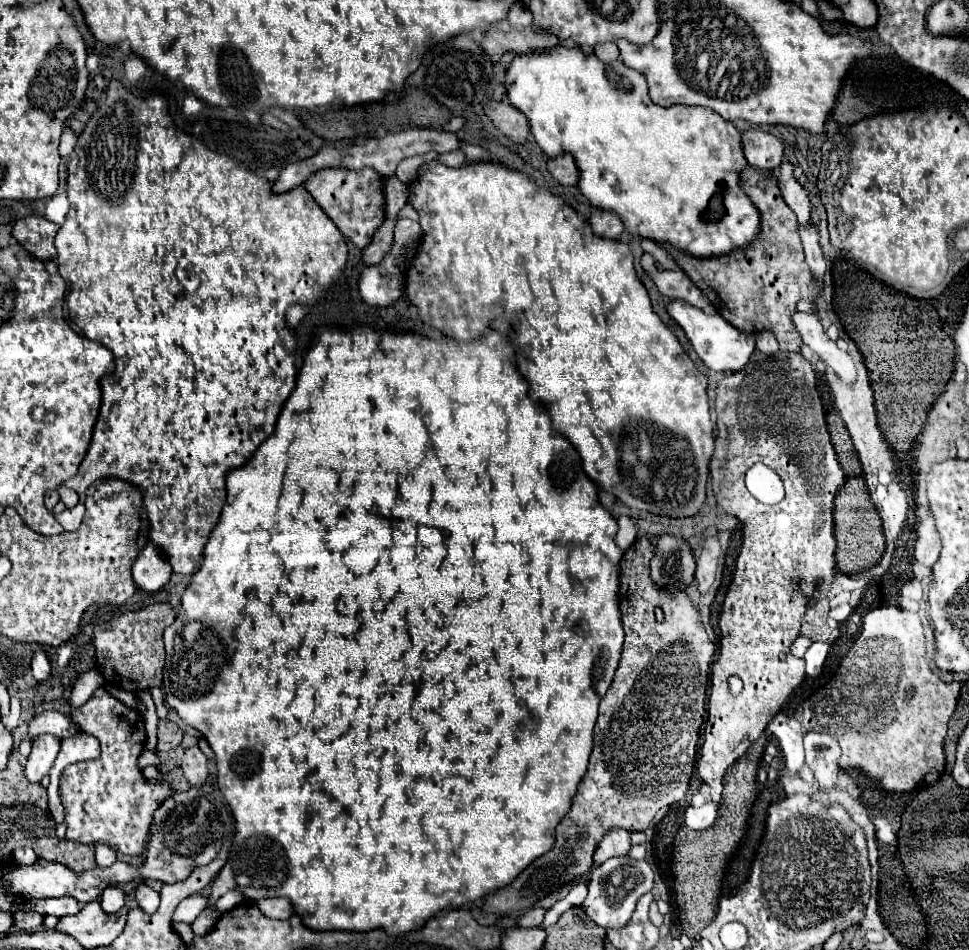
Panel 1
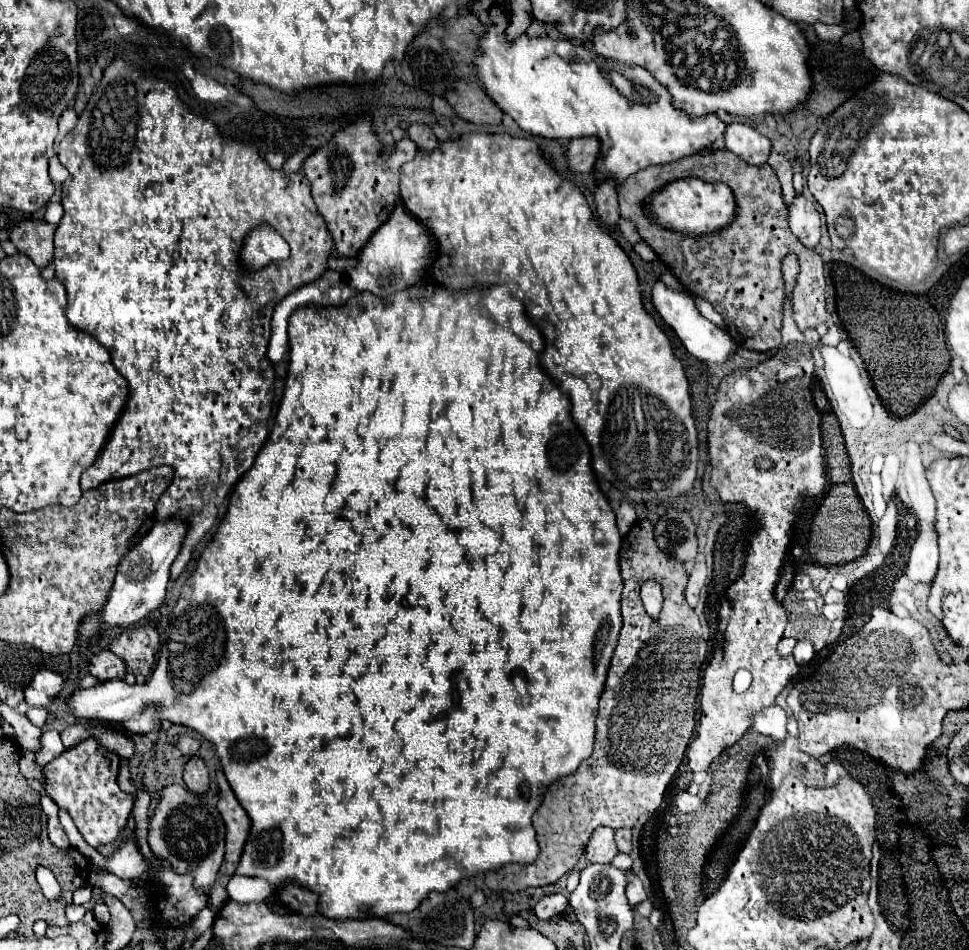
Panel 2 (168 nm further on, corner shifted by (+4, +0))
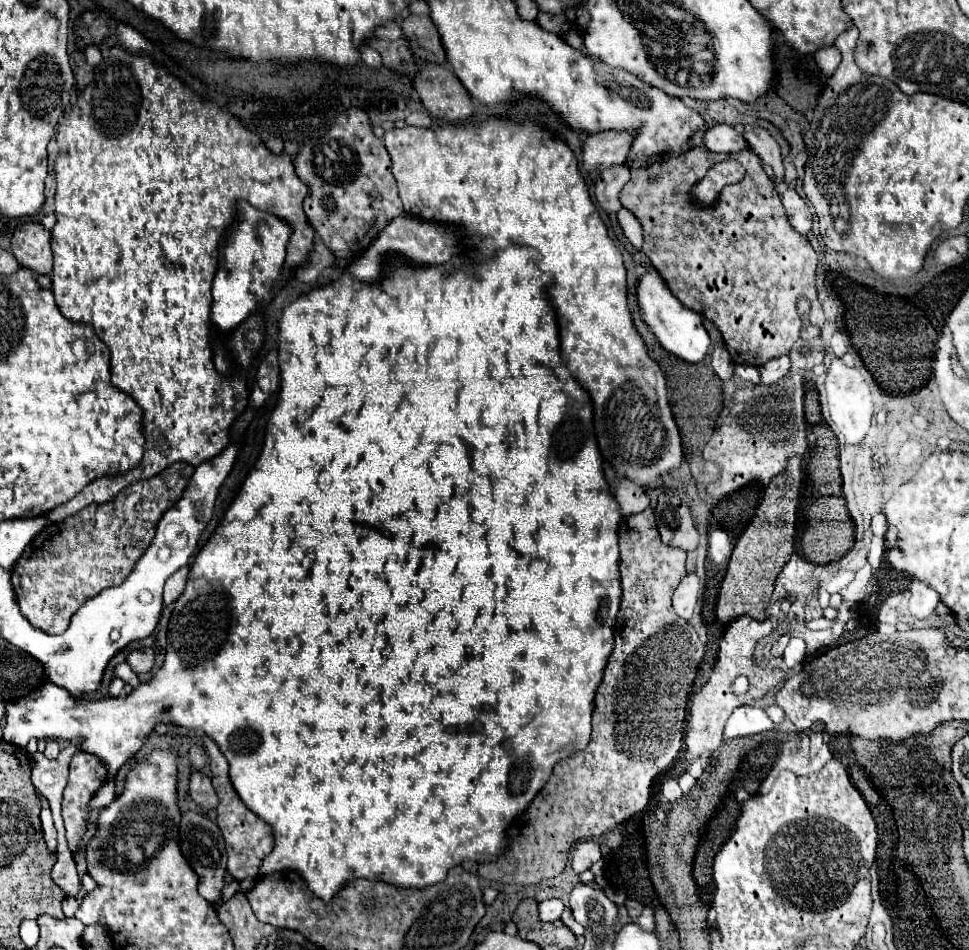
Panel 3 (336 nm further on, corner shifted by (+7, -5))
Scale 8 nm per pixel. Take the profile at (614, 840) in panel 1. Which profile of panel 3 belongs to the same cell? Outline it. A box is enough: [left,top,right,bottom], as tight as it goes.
[572,841,602,873]

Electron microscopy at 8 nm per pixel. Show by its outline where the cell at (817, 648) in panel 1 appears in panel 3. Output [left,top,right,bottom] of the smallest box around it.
[782,637,806,669]

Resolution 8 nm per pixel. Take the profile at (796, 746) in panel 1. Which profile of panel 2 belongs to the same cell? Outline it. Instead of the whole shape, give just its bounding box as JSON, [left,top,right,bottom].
[751,706,787,744]

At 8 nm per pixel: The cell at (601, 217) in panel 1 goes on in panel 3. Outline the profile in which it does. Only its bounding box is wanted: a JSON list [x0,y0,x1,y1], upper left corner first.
[594,165,630,213]

